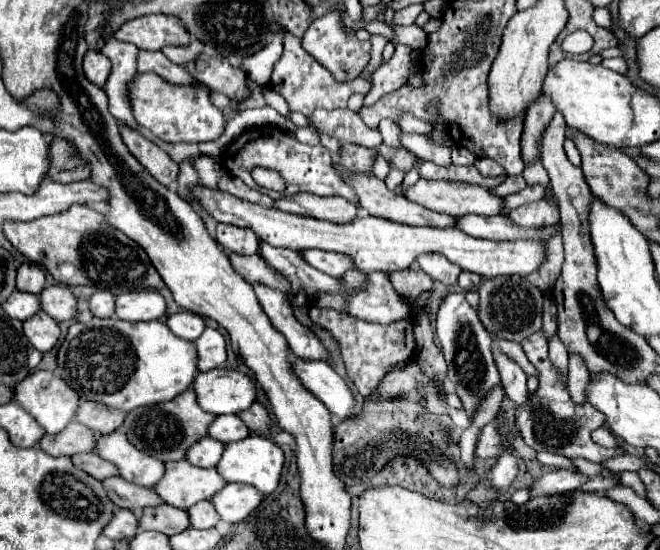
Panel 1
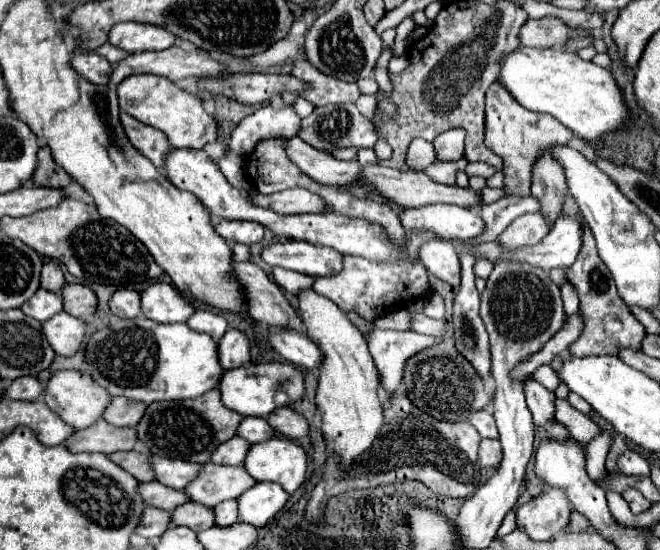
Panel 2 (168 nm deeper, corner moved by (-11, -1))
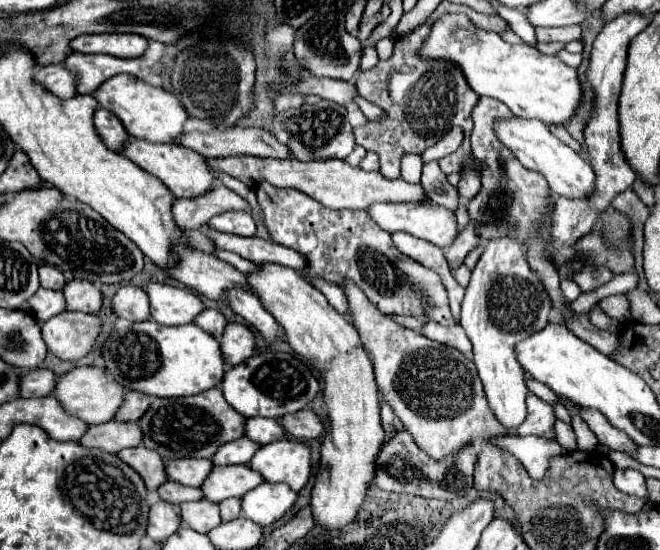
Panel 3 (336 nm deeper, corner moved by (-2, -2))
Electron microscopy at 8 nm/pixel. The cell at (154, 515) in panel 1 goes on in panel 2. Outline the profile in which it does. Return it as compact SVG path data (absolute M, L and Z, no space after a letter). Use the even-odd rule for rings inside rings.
M195 502L181 504L179 508L175 508L171 518L173 518L175 526L187 526L193 532L201 532L201 530L207 530L207 528L215 526L213 508L207 508L203 504L195 504Z

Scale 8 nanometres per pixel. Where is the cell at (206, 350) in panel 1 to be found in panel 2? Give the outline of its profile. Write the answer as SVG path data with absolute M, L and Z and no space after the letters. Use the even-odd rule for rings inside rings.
M229 328L225 336L219 340L219 360L225 370L243 366L249 362L249 338L235 328Z

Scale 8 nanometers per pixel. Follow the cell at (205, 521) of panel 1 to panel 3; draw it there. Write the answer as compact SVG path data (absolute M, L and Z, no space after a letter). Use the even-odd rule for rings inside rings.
M226 499L226 501L220 501L218 505L220 505L222 521L232 521L240 517L240 499Z

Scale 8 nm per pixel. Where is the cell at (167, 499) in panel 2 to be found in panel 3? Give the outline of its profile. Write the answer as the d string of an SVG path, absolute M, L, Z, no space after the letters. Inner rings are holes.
M166 481L164 485L158 487L158 495L162 501L172 503L172 505L180 505L180 503L198 501L203 498L203 493L198 487L184 487L172 481Z

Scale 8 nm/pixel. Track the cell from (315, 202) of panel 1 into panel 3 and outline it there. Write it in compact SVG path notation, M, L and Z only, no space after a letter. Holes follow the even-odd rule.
M224 185L216 187L206 197L198 197L194 201L176 199L174 203L174 219L182 229L198 229L206 225L212 217L222 215L226 211L246 211L252 213L252 207L234 191L226 189Z

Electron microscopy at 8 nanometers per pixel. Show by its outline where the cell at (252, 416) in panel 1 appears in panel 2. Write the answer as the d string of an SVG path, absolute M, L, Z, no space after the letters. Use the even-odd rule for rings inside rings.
M285 406L285 408L277 408L269 418L269 424L283 434L285 438L291 440L299 440L303 436L309 436L309 422L305 420L305 416L301 416L299 412L295 412L293 408Z

